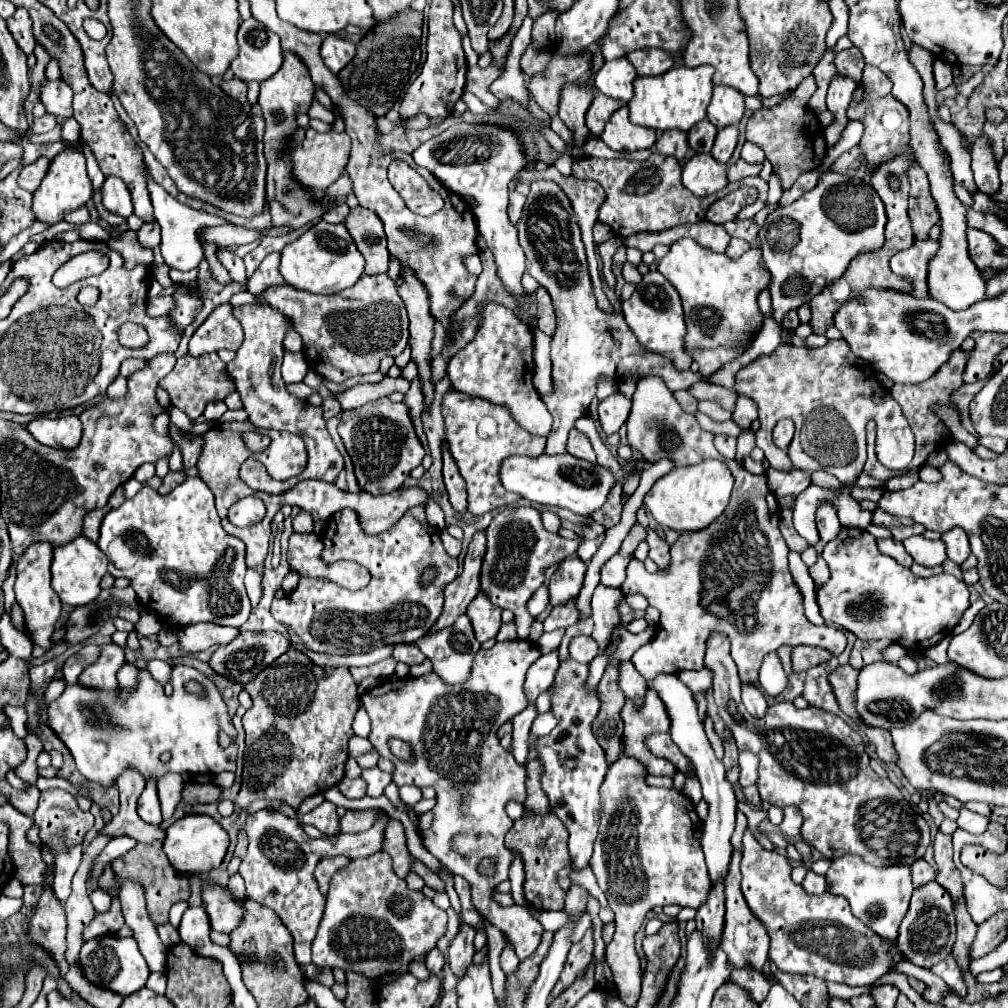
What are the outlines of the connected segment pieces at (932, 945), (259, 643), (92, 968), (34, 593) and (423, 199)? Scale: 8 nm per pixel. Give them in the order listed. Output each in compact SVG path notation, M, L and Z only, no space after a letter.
M929 882L921 888L915 888L909 904L909 912L899 926L897 946L907 956L907 960L921 968L931 968L941 962L953 948L955 942L955 914L953 900L937 882Z
M241 632L241 636L237 636L237 640L233 640L231 644L225 644L225 646L219 646L211 660L209 660L209 666L225 676L227 680L231 682L241 682L241 684L247 684L251 682L263 668L267 668L275 658L279 658L285 650L289 648L289 642L277 634L277 632Z
M117 934L99 936L99 938L83 942L81 952L79 952L79 968L91 984L95 984L97 988L103 988L103 990L111 990L121 996L127 996L131 992L143 988L145 980L149 976L149 968L137 948L137 942L133 938L121 938Z
M35 542L31 544L19 558L17 562L17 580L15 580L15 594L17 594L17 604L25 612L25 626L31 632L31 640L43 648L49 648L49 640L53 634L53 624L59 618L61 612L61 600L51 588L51 552L53 546L47 542Z
M393 162L389 166L389 182L419 216L431 216L443 208L443 198L405 162Z

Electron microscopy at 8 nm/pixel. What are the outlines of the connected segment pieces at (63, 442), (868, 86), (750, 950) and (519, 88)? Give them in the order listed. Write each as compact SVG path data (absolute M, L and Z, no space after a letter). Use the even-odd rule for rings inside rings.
M39 416L27 424L27 430L41 444L61 450L77 448L81 440L81 420L77 416L61 416L61 418Z
M865 66L863 80L861 80L861 94L853 94L847 116L849 120L861 120L865 126L859 148L867 160L869 174L877 170L881 164L887 164L889 160L901 156L907 150L907 144L909 144L907 108L899 100L895 100L895 96L891 94L889 78L883 72L877 72L877 68Z
M733 852L731 862L729 862L729 872L727 872L727 882L725 882L725 926L723 926L723 934L721 934L721 948L725 950L725 954L729 956L729 962L735 968L743 968L749 966L757 972L761 972L761 966L769 960L767 958L767 950L769 950L769 936L765 932L765 926L753 916L753 912L749 910L743 894L741 894L741 872L739 872L739 864L741 864L741 854Z
M527 16L523 20L523 26L519 28L519 34L513 38L505 72L491 84L491 92L499 100L513 100L517 102L523 110L529 110L529 92L525 88L525 76L519 66L523 52L531 44L531 30L533 30L533 20Z

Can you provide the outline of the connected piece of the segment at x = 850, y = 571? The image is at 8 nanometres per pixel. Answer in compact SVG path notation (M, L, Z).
M847 530L837 534L835 540L823 548L823 558L831 570L831 578L817 590L817 604L827 624L841 626L853 632L859 640L891 640L907 650L927 650L953 632L961 614L969 608L969 590L963 580L951 574L939 574L933 578L919 578L909 568L899 566L893 558L879 552L875 538L867 530Z

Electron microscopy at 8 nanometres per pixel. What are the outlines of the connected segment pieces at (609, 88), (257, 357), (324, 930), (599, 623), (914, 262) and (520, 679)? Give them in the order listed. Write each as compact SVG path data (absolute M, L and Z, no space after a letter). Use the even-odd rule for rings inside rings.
M617 58L613 62L605 62L603 68L595 76L595 88L621 102L629 102L633 98L633 80L637 78L635 68L629 64L627 58Z
M235 306L233 316L241 322L245 332L245 340L237 350L233 362L227 364L229 376L235 380L235 388L241 394L243 410L249 414L249 422L257 428L273 428L273 430L287 430L299 434L307 448L307 468L289 480L275 480L269 476L265 466L257 460L245 460L241 466L241 478L253 488L263 490L269 494L278 495L291 489L301 482L301 478L313 478L323 482L335 482L339 472L343 470L343 456L335 448L325 420L321 416L321 408L311 406L307 400L299 400L285 390L285 382L281 378L281 360L283 360L283 338L287 330L287 318L271 306Z
M377 852L369 858L351 860L343 870L339 870L329 886L327 904L323 912L323 920L319 924L317 936L311 946L311 960L321 968L341 968L345 972L357 972L375 980L377 976L391 974L397 970L405 970L411 960L427 954L435 948L437 940L445 934L447 914L437 908L423 892L409 890L403 878L397 878L391 868L391 860L387 852Z
M599 584L593 592L593 600L591 600L591 618L595 622L595 628L593 628L593 640L599 644L599 654L603 654L611 640L613 640L613 632L621 620L621 614L619 614L619 604L621 604L621 598L623 592L619 588L609 588L609 586L603 586Z
M915 240L911 248L897 252L897 256L891 258L891 270L897 276L909 278L915 288L913 294L915 296L927 296L929 288L927 288L927 264L929 260L937 254L939 250L939 242L937 240Z
M513 640L513 642L497 642L489 650L479 650L473 658L473 668L471 676L463 684L447 684L439 678L437 672L423 674L419 678L403 678L403 680L385 680L373 690L367 690L361 698L365 704L365 710L371 718L371 734L369 740L379 752L379 756L391 760L395 764L393 770L393 782L397 786L403 784L413 784L413 786L431 786L437 792L437 804L433 810L425 812L421 818L421 838L425 848L441 860L453 874L463 876L471 884L471 896L473 904L479 910L481 916L485 916L489 922L493 922L509 940L513 940L515 952L519 960L529 958L543 936L543 926L539 920L529 912L527 906L509 906L503 908L497 902L493 902L493 886L507 880L507 870L511 864L511 852L505 848L503 838L507 830L513 826L513 820L505 814L505 804L507 800L517 800L525 802L527 798L527 770L523 764L519 764L513 754L501 748L499 738L497 738L497 728L511 720L515 714L519 714L527 704L525 704L525 694L523 694L523 682L525 682L525 672L529 666L541 656L541 650L537 644L531 644L527 640ZM389 738L401 738L409 742L417 750L417 760L413 764L401 762L395 758L389 748L387 740ZM483 858L491 858L495 862L495 874L487 876L479 872L479 862Z

